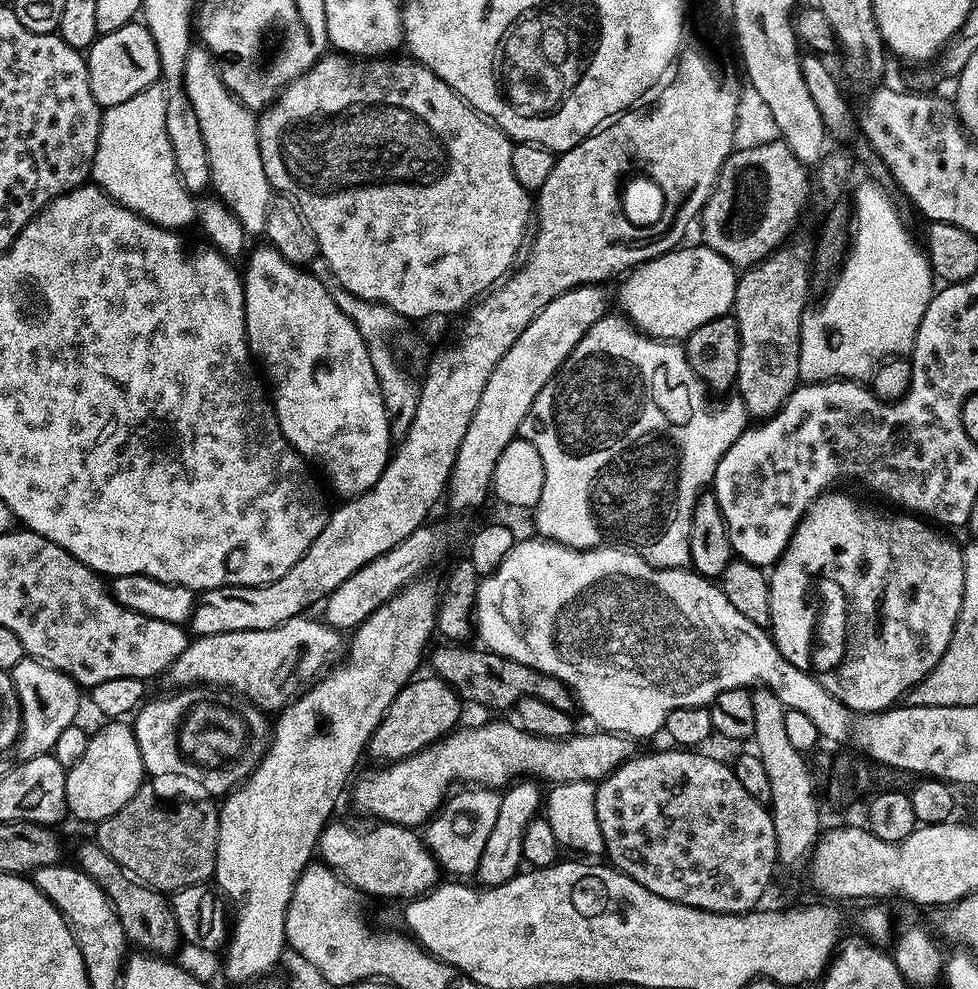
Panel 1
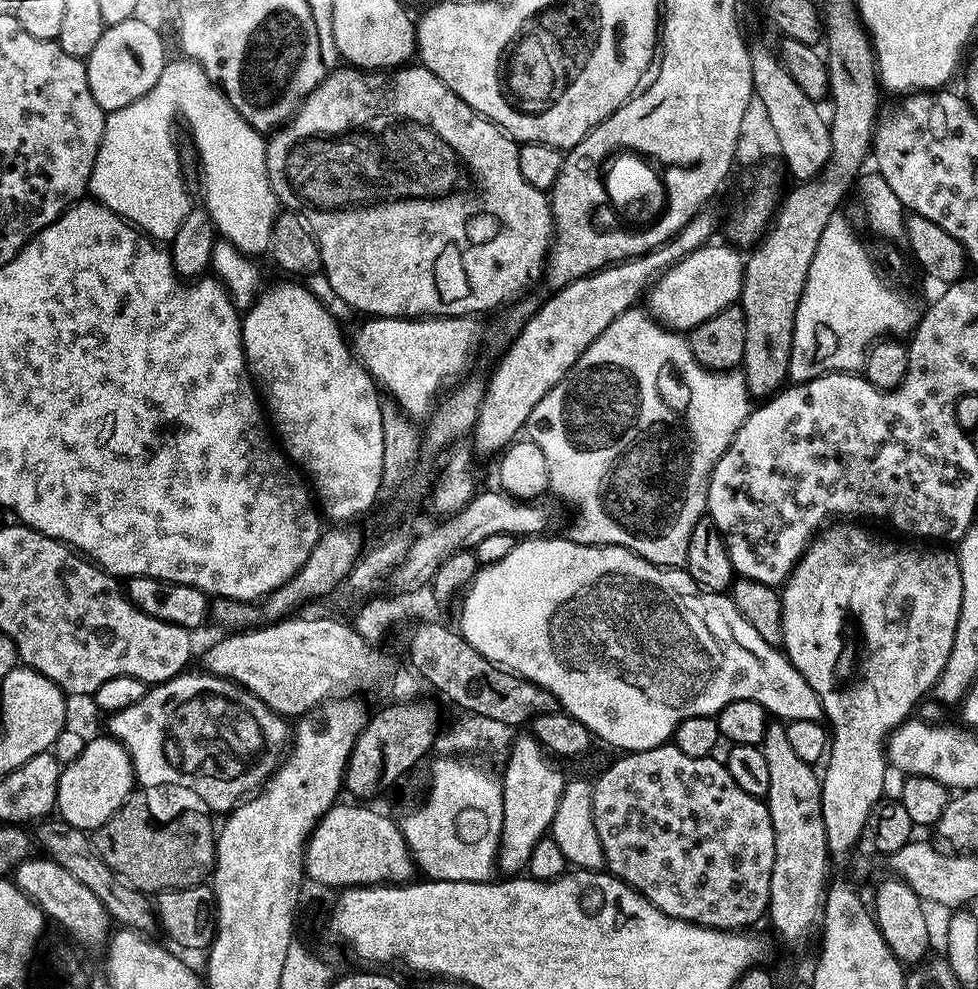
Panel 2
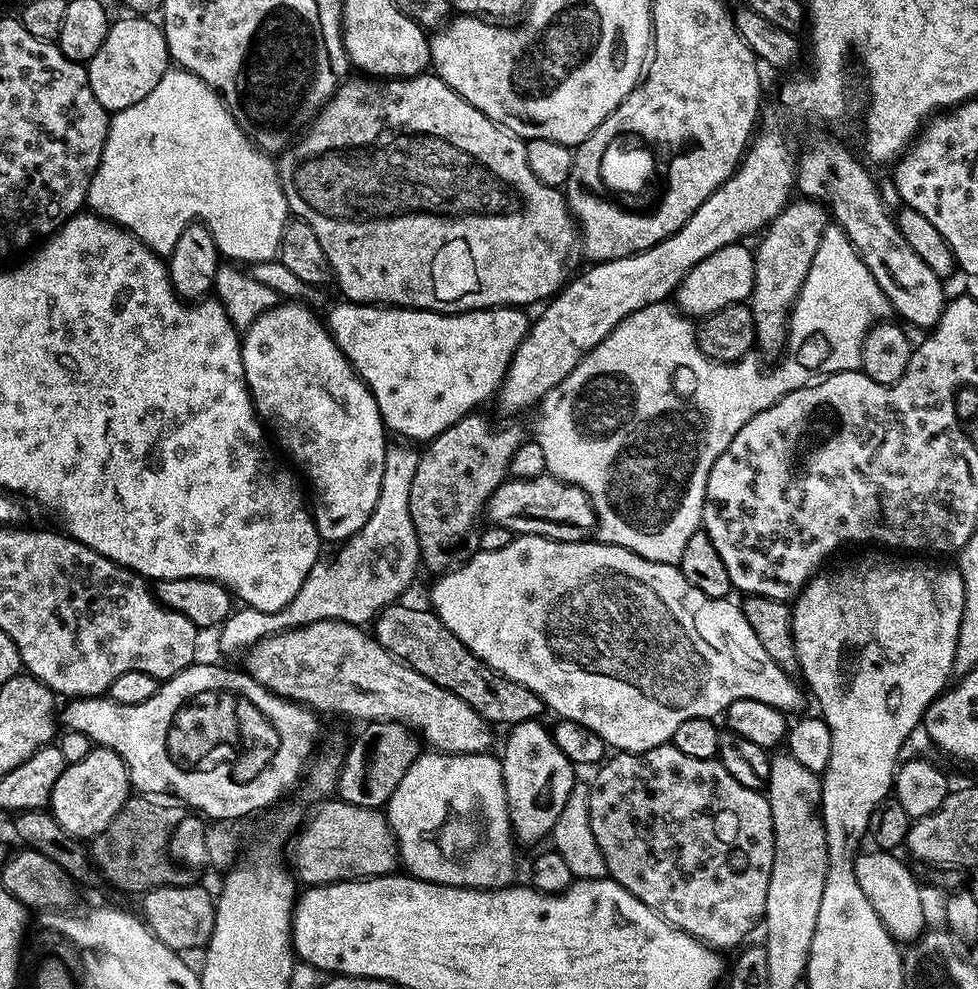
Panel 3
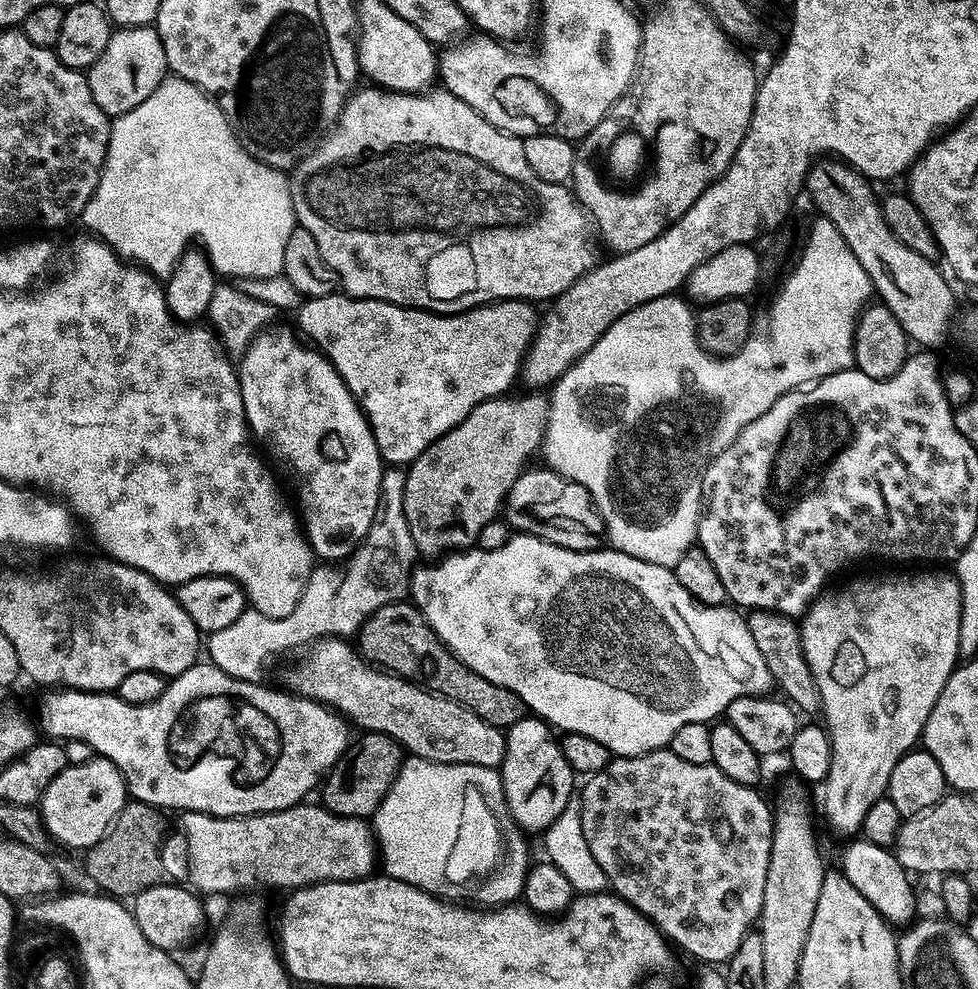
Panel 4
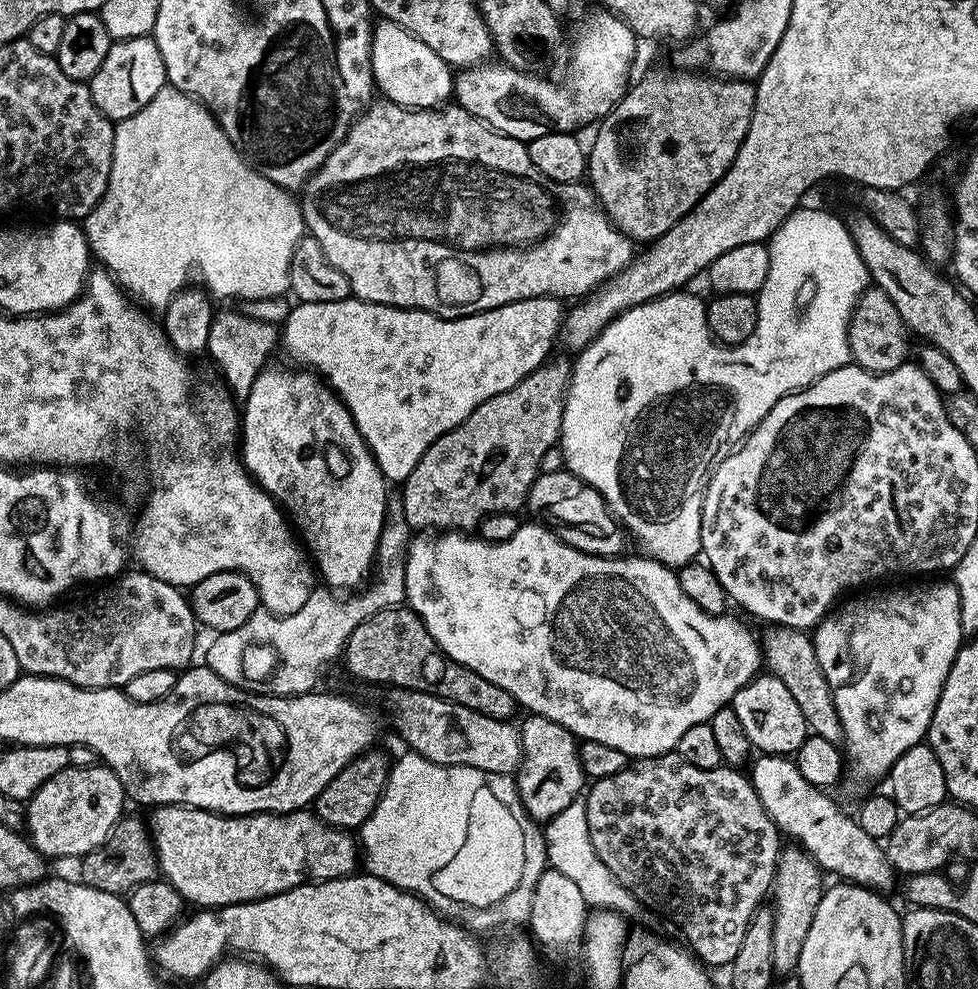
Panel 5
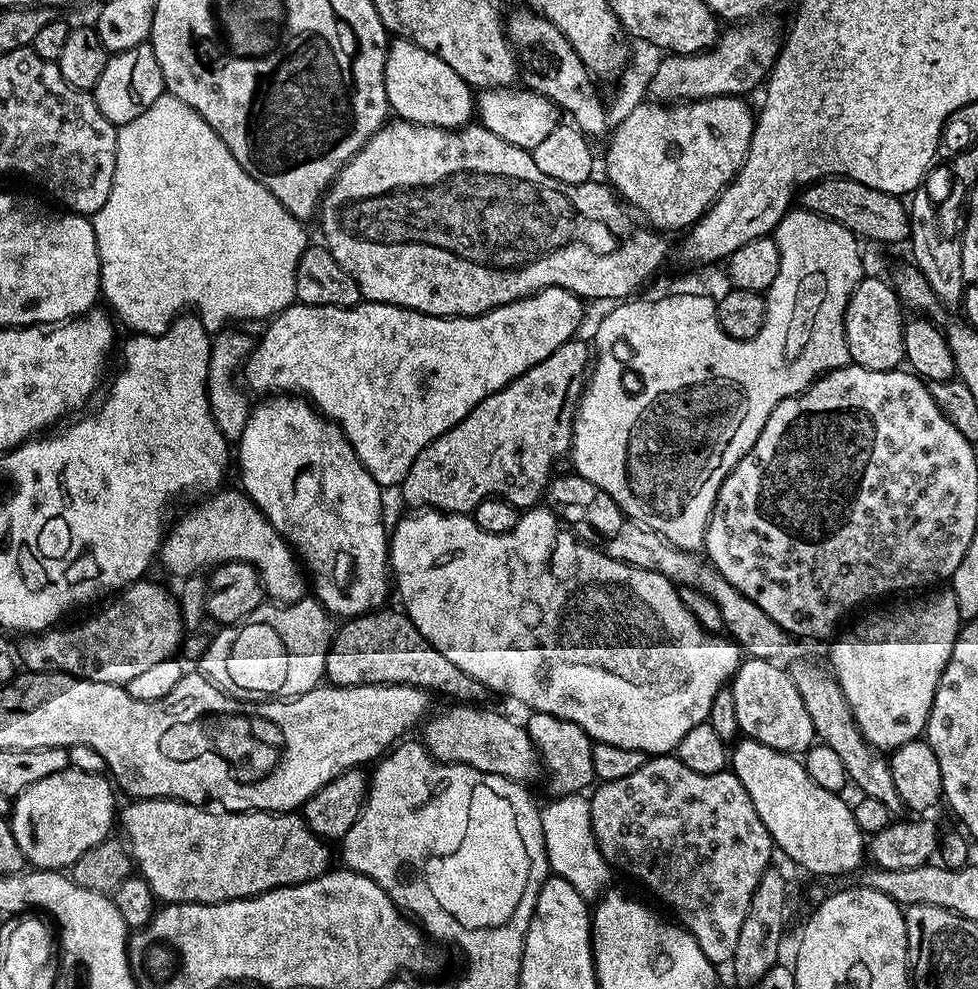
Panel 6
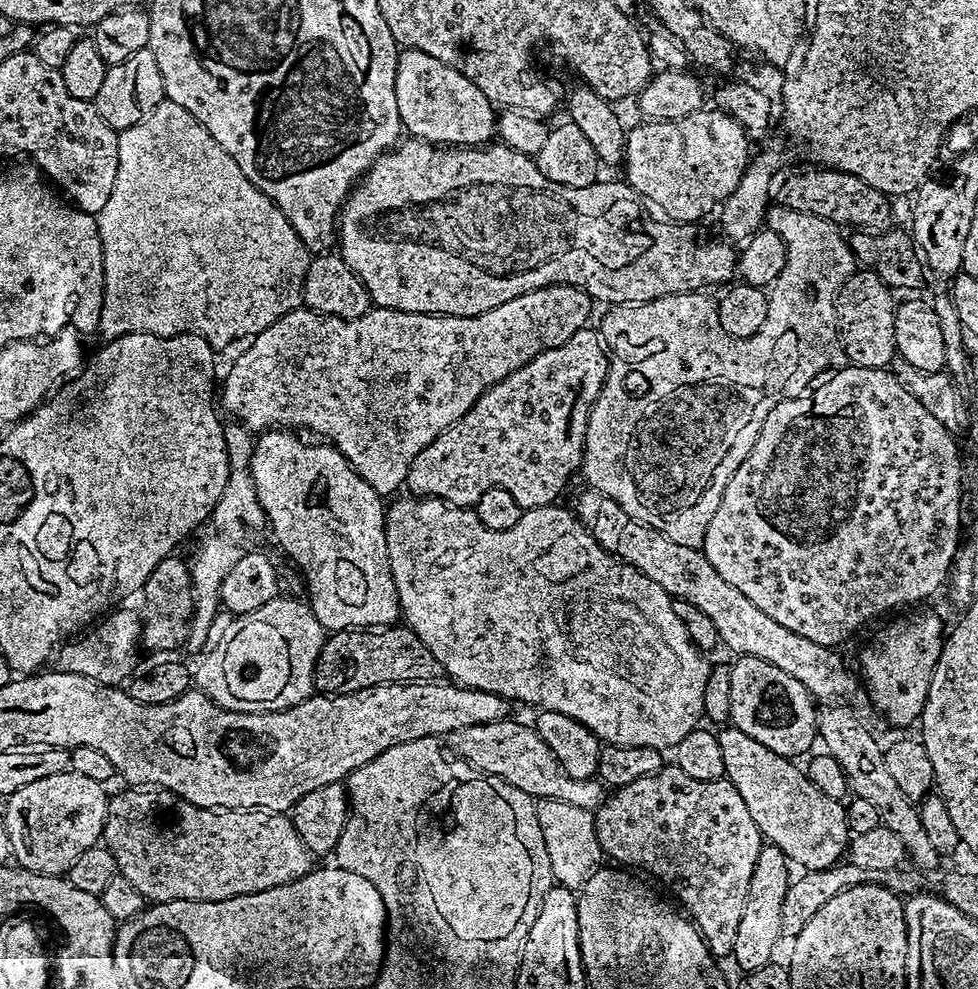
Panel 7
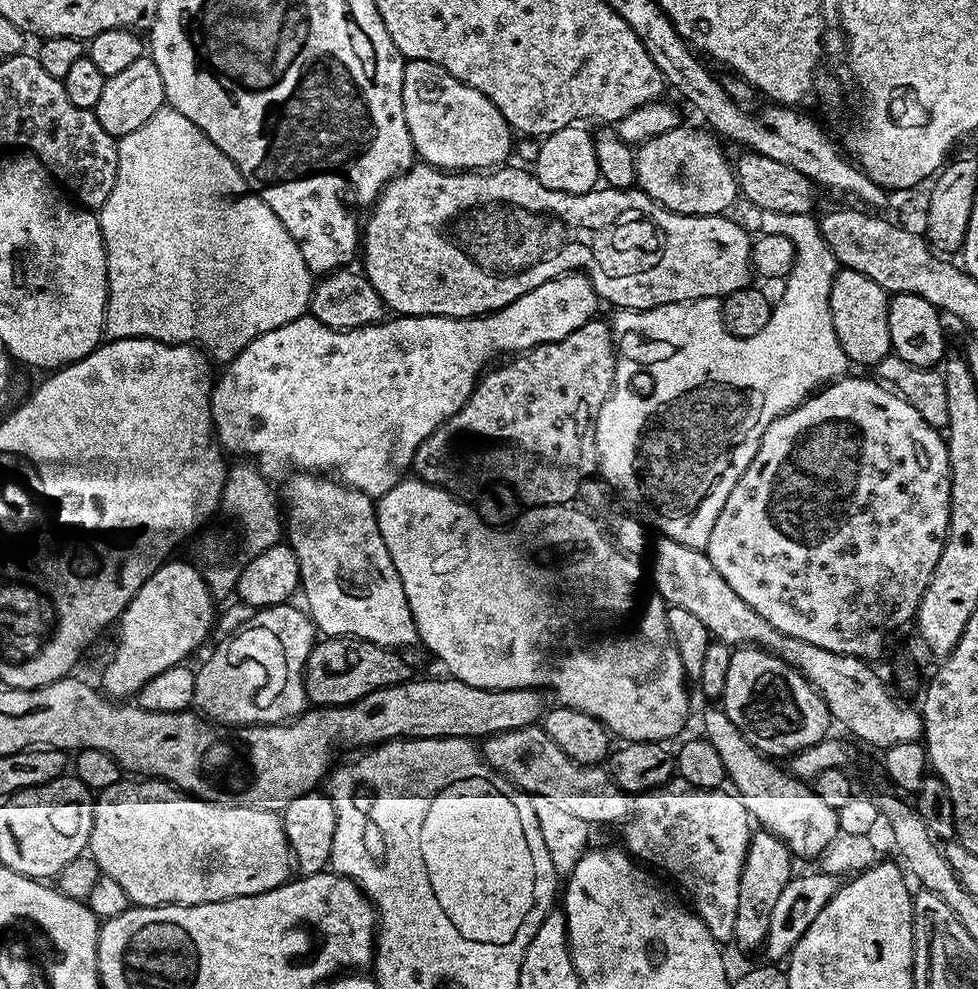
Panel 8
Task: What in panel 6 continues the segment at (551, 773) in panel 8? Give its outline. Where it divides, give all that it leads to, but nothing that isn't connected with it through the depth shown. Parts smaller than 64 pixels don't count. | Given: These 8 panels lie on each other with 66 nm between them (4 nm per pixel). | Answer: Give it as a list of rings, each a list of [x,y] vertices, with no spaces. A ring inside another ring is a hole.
[[[460,702],[455,706],[448,707],[452,708],[446,709],[441,716],[434,717],[435,715],[433,715],[423,725],[423,728],[425,728],[422,743],[437,762],[442,764],[465,764],[474,770],[498,774],[502,778],[517,782],[529,782],[528,780],[535,778],[536,768],[538,772],[538,757],[532,739],[528,736],[528,729],[523,723],[515,724],[510,717],[503,716],[500,712],[491,712],[490,709],[484,708],[485,706],[469,706]]]

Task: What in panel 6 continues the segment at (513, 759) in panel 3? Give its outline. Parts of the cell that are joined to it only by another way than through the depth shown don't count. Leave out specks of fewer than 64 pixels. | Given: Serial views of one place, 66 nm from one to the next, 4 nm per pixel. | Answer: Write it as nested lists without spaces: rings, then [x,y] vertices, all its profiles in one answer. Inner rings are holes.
[[[532,712],[529,717],[529,720],[526,720],[528,736],[536,748],[536,755],[543,771],[544,768],[548,771],[548,788],[552,791],[551,795],[570,796],[591,789],[596,780],[592,758],[594,743],[592,737],[584,733],[582,726],[558,718],[554,714]]]

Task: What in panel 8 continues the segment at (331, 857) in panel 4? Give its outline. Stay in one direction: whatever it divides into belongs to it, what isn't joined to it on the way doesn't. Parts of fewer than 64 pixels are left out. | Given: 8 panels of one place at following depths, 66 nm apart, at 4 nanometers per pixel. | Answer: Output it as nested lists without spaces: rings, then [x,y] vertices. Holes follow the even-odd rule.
[[[124,788],[109,790],[95,801],[94,826],[90,830],[87,851],[93,862],[100,868],[103,875],[114,878],[122,890],[126,890],[129,901],[133,905],[142,908],[157,908],[163,904],[181,904],[182,906],[198,906],[206,902],[222,902],[230,898],[242,898],[243,896],[257,896],[266,890],[281,888],[288,883],[294,872],[292,851],[286,838],[286,830],[281,813],[266,808],[242,808],[239,806],[225,806],[220,802],[201,800],[187,794],[172,794],[176,796],[140,796],[136,788]]]

